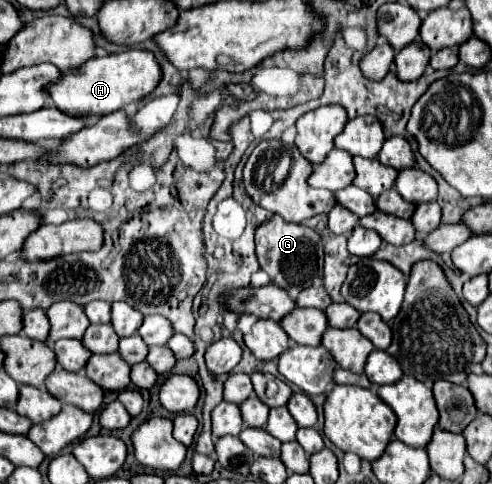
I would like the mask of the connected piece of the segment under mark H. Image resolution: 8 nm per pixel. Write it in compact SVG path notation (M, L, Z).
M128 49L122 53L112 53L106 57L94 57L84 67L76 67L64 73L60 83L48 87L50 105L60 107L70 115L108 115L120 111L122 107L144 99L152 93L162 79L162 69L152 51Z

